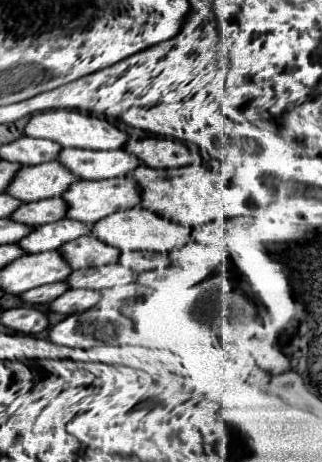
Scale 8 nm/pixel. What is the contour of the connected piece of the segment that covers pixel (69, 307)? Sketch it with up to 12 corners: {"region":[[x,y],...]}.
{"region":[[68,290],[50,310],[70,316],[102,302],[100,292]]}

